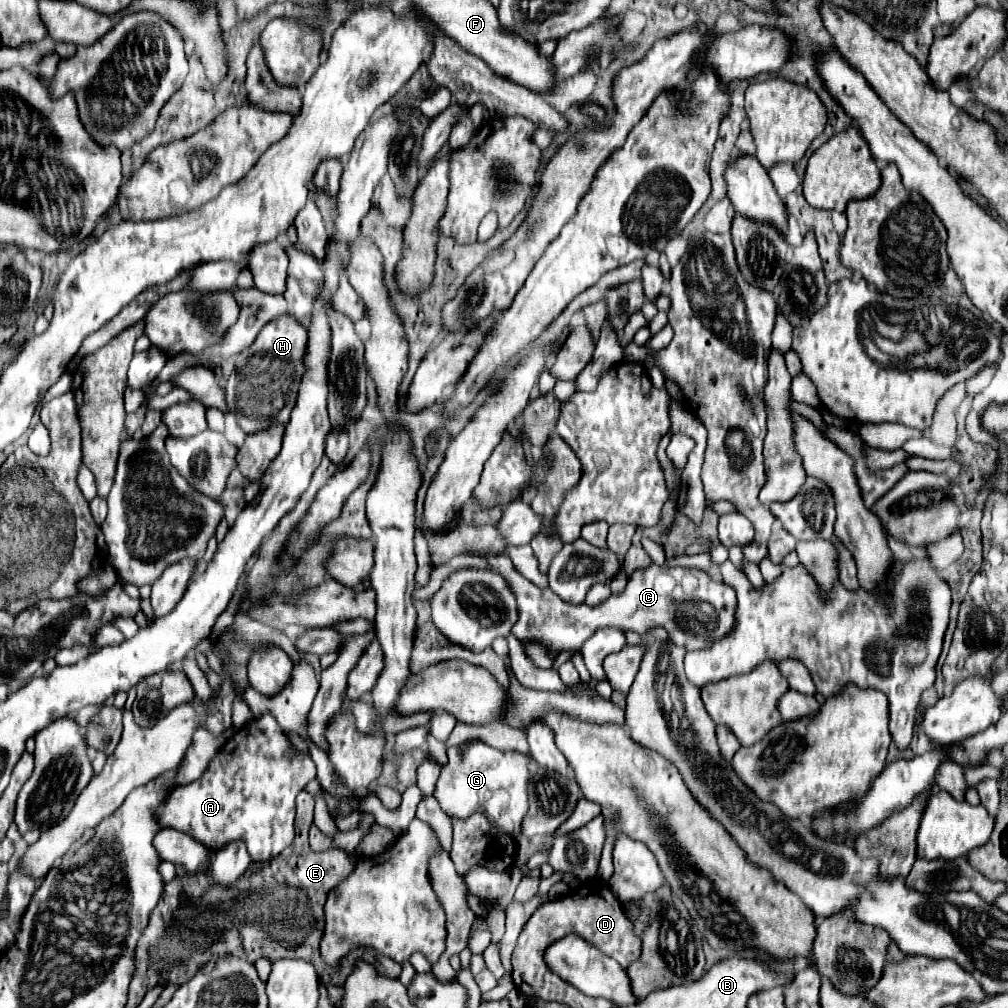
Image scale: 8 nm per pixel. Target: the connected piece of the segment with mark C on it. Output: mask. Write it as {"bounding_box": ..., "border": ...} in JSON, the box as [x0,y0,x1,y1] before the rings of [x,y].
{"bounding_box":[488,555,736,653],"border":[[[488,555],[492,571],[498,571],[506,581],[510,583],[512,591],[518,599],[518,623],[512,627],[512,633],[516,639],[520,639],[524,645],[542,645],[548,653],[560,653],[566,649],[578,651],[586,639],[594,635],[600,627],[618,627],[638,633],[646,641],[646,633],[654,629],[654,625],[664,627],[670,633],[672,639],[672,623],[678,627],[678,605],[684,601],[706,601],[716,609],[718,621],[712,627],[712,641],[724,637],[734,627],[734,607],[736,607],[736,593],[730,585],[724,581],[712,579],[702,569],[686,569],[686,567],[670,567],[670,565],[656,565],[650,563],[646,569],[636,569],[628,577],[628,585],[620,595],[610,595],[602,605],[590,607],[586,603],[582,605],[570,605],[562,601],[556,593],[550,589],[540,589],[534,583],[530,583],[524,575],[516,571],[510,557],[500,555]]]}

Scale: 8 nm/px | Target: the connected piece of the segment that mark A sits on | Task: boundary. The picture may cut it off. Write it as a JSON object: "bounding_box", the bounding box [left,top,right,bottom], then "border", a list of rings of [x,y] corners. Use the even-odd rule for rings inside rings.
{"bounding_box":[158,713,316,863],"border":[[[264,713],[262,717],[256,717],[248,725],[238,729],[228,739],[228,743],[210,761],[208,771],[198,781],[188,783],[184,787],[176,787],[166,805],[158,809],[158,817],[164,827],[170,825],[170,829],[188,833],[214,851],[222,849],[222,845],[230,841],[242,839],[246,841],[248,853],[254,863],[270,861],[294,841],[294,799],[312,779],[316,779],[316,763],[312,761],[312,757],[292,745],[292,741],[286,737],[272,713]]]}

